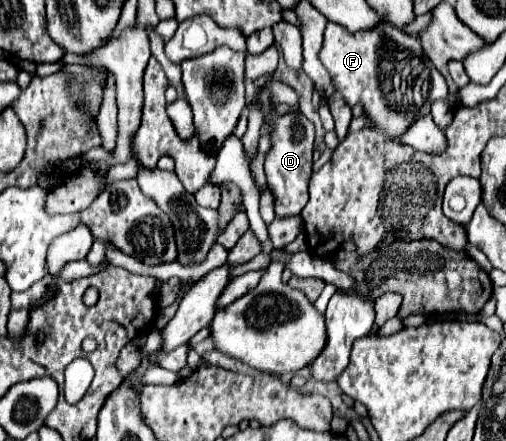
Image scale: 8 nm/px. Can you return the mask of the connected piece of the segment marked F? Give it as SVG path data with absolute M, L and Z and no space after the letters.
M327 24L319 58L345 102L349 106L363 102L365 114L391 140L405 132L413 120L429 114L435 100L447 98L449 94L445 78L425 60L419 38L407 36L391 24L381 24L381 28L373 28L373 32L355 34L337 28L337 24Z

